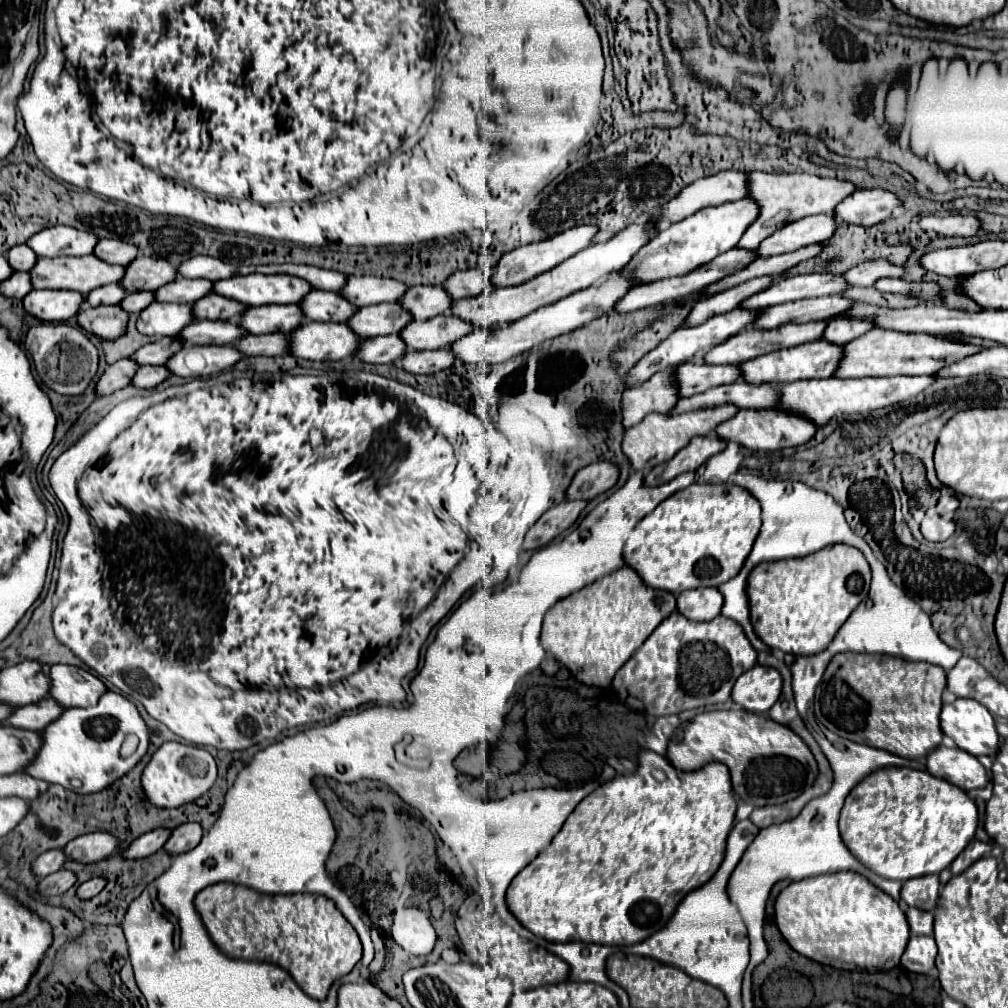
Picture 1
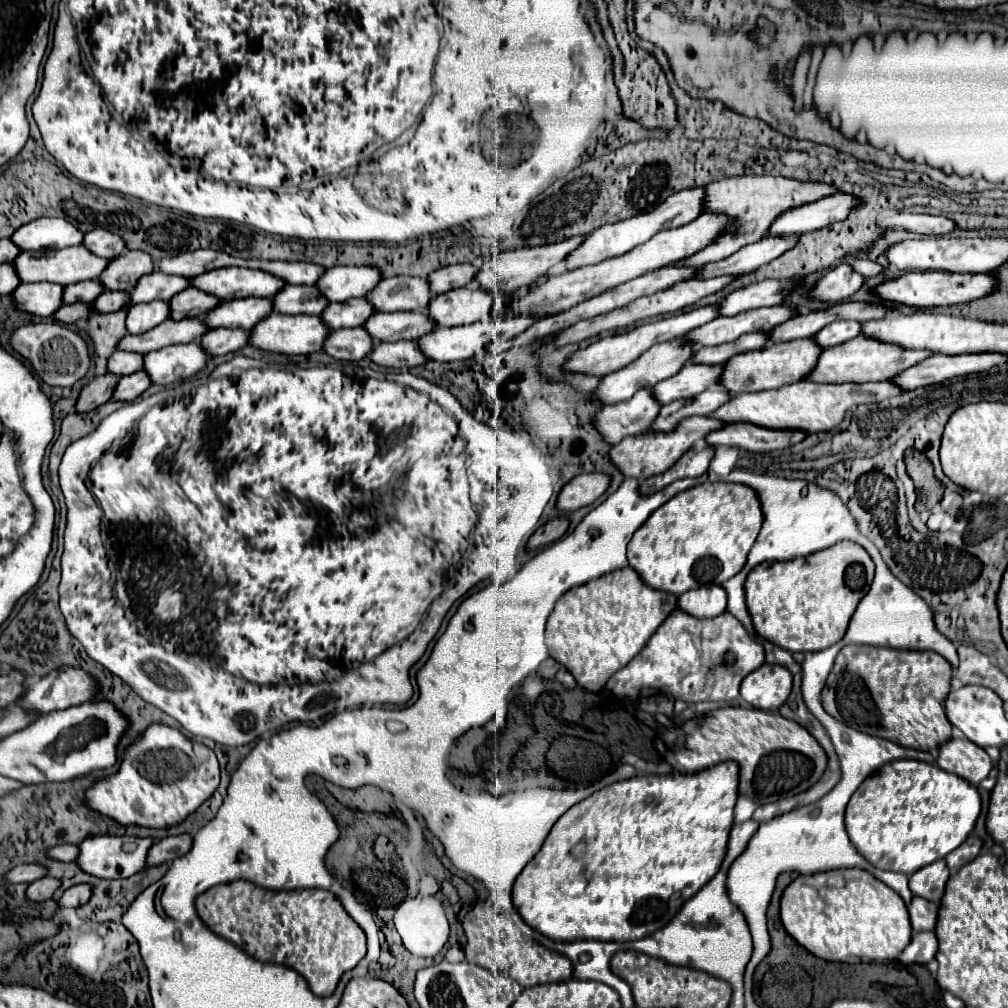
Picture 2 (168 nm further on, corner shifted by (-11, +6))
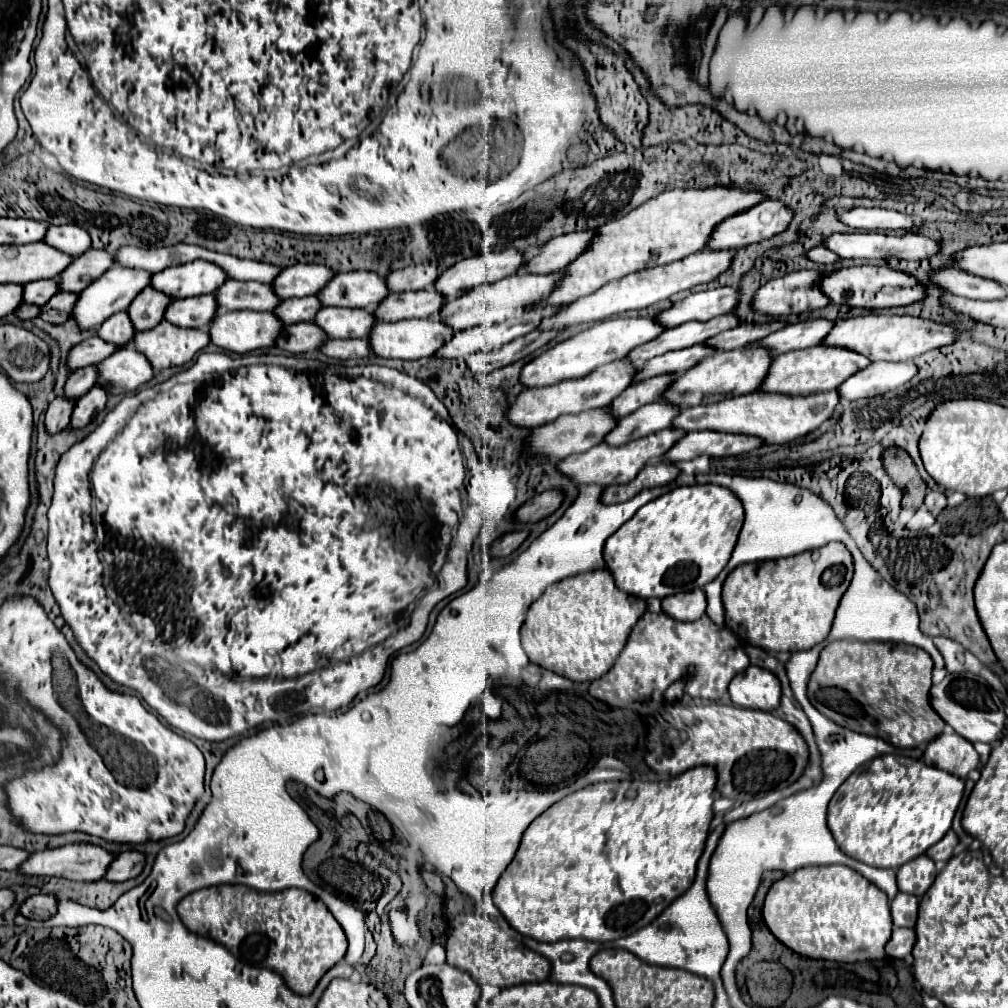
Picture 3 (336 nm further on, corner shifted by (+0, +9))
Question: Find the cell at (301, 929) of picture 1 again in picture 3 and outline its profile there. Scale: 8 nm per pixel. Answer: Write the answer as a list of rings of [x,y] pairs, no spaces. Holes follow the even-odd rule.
[[[225,884],[187,894],[177,912],[189,932],[225,946],[247,966],[277,972],[295,994],[311,994],[321,976],[347,952],[347,938],[333,914],[313,894],[289,888],[281,892],[255,892],[247,886]]]

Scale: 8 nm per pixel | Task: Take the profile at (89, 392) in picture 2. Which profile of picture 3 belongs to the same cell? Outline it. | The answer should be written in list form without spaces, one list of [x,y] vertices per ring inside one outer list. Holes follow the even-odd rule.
[[[57,396],[49,408],[47,408],[47,416],[45,416],[45,432],[49,434],[57,434],[61,430],[65,430],[71,422],[71,412],[73,412],[73,400],[65,400],[63,396]]]

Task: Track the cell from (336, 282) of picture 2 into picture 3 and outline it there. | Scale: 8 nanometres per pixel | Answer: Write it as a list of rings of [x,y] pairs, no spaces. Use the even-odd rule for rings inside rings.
[[[295,264],[277,274],[277,280],[271,282],[271,288],[277,292],[279,298],[293,298],[293,296],[313,296],[317,294],[333,276],[335,272],[321,266],[321,264]]]

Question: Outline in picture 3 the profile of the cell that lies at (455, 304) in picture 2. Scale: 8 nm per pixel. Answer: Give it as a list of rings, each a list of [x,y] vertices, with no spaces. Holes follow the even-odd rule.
[[[417,290],[417,292],[401,292],[389,294],[377,308],[373,316],[381,322],[399,322],[411,318],[429,318],[437,314],[443,306],[443,296],[437,290]]]

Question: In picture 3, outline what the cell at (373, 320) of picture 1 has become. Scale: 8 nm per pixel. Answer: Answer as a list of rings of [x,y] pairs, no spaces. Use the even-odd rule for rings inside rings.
[[[313,296],[289,298],[289,300],[281,300],[281,304],[275,310],[275,316],[281,316],[281,320],[285,320],[285,324],[311,322],[311,318],[315,316],[313,312],[317,312],[317,308],[321,308],[321,302]]]

